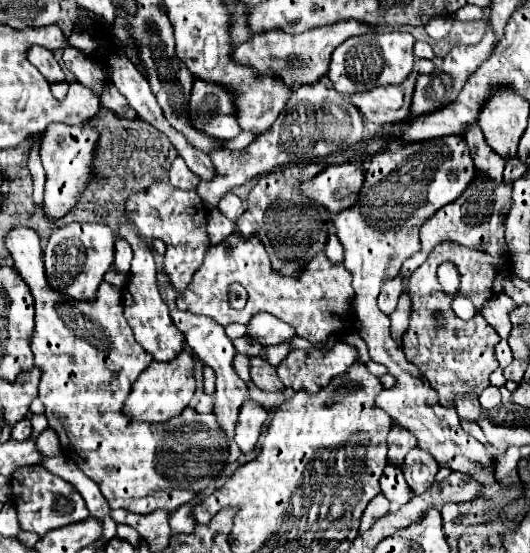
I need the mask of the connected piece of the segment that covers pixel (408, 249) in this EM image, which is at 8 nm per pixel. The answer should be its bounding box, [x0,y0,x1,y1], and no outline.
[333,136,495,484]

